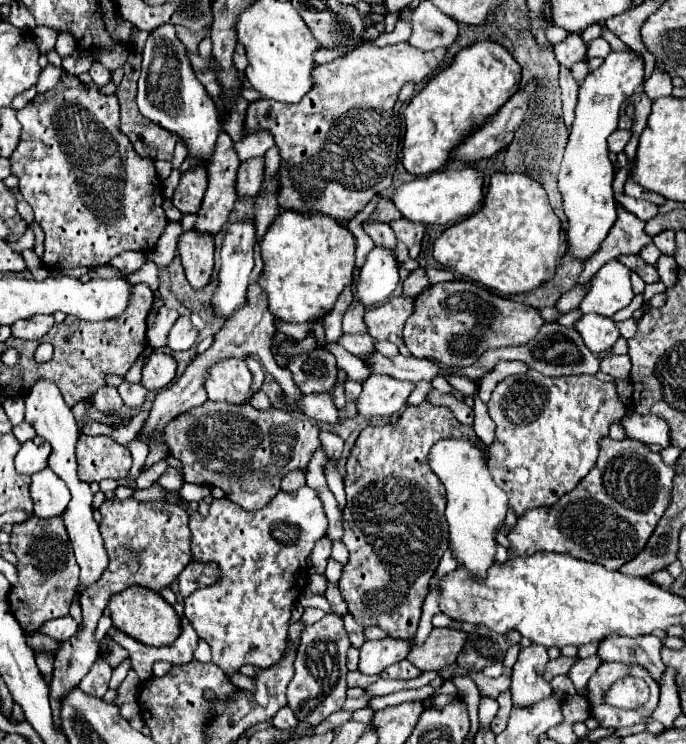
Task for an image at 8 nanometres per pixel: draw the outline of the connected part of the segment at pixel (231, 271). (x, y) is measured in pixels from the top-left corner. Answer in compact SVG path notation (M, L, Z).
M250 217L234 221L222 241L222 269L218 275L218 287L214 291L214 309L216 315L222 315L224 319L230 317L240 305L246 303L246 289L248 289L248 279L254 269L254 245L256 245L256 227Z

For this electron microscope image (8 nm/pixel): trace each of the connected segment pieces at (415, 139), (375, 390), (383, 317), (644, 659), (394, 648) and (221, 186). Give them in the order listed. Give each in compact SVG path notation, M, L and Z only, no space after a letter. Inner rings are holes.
M480 41L462 49L454 61L434 75L404 111L406 135L402 165L412 175L428 175L442 169L452 149L474 131L486 117L494 115L520 87L520 65L494 41Z
M370 375L362 383L362 393L356 401L358 415L362 417L378 417L392 415L406 405L408 395L414 389L412 381L398 381L386 375Z
M400 295L378 307L372 307L364 313L364 323L368 335L374 339L386 339L396 345L402 345L402 327L408 315L412 313L414 299Z
M610 635L600 643L598 655L602 661L622 661L630 665L642 665L654 679L662 675L666 665L660 659L662 641L654 635L642 635L636 639Z
M386 637L382 641L366 641L360 647L358 669L364 675L378 675L388 665L406 659L408 651L410 651L410 645L406 641L392 639L392 637Z
M220 131L220 139L216 143L216 151L212 155L212 163L208 165L208 189L206 189L206 195L204 195L204 201L202 201L202 207L198 211L198 219L194 223L194 231L198 233L210 233L210 235L216 235L222 225L228 221L228 215L234 207L234 201L236 201L236 171L240 167L240 159L236 155L236 151L232 151L232 139Z

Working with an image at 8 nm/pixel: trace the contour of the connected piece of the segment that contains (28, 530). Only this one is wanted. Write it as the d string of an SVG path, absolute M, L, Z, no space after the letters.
M32 517L28 519L28 523L16 525L10 535L10 551L18 557L18 583L12 585L8 593L8 605L12 615L20 623L22 631L34 633L46 621L68 615L70 603L76 593L74 587L80 569L74 559L74 551L70 547L70 539L62 523L62 517Z

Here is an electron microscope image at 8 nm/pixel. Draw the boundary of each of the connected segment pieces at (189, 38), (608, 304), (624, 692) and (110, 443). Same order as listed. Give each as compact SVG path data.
M175 26L176 33L180 41L187 47L187 49L194 53L198 53L198 44L202 39L209 36L210 28L206 27L206 29L202 29L198 33L190 33L188 30L185 30L182 26Z
M618 259L608 261L592 279L580 301L580 311L612 317L634 299L630 287L630 271Z
M638 677L618 679L604 695L604 703L622 709L640 707L646 703L646 699L648 699L648 685L644 679Z
M80 435L76 443L78 477L86 483L100 483L102 479L124 479L132 467L130 451L112 437Z

